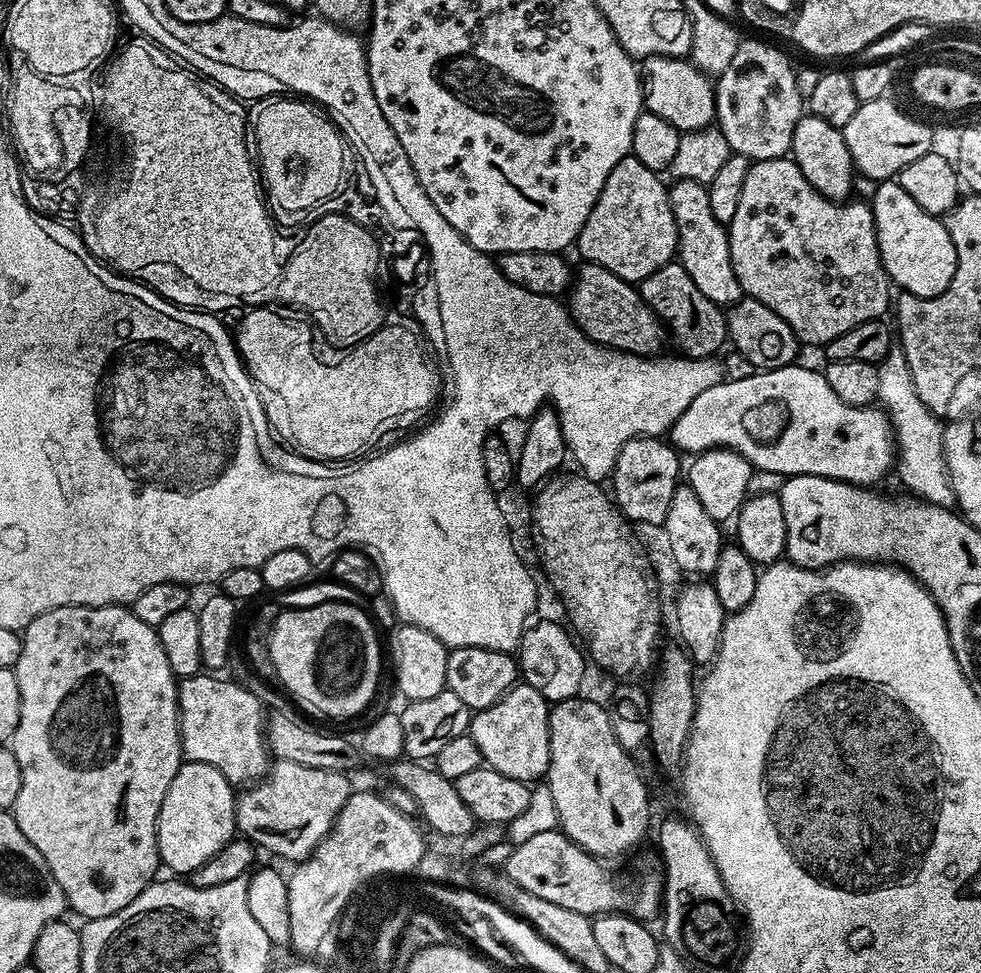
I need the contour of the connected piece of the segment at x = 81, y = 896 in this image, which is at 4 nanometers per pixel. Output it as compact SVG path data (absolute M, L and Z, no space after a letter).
M123 604L58 606L54 610L46 610L46 614L38 614L38 618L34 618L34 622L30 622L22 629L20 657L14 671L18 678L18 690L20 691L20 721L12 735L10 747L14 758L18 758L18 766L22 770L22 790L18 790L18 798L12 804L10 811L18 822L18 830L22 830L22 834L26 834L26 838L30 838L30 842L34 842L34 850L38 850L38 854L42 854L42 858L46 858L46 866L50 866L50 874L54 874L58 886L62 886L62 894L68 899L68 908L71 911L74 910L78 915L84 916L83 919L85 921L106 918L110 914L118 914L118 910L130 906L130 902L134 902L134 898L138 898L138 894L142 894L142 890L146 890L148 885L157 879L156 867L159 869L162 861L160 851L158 850L158 842L156 841L156 823L158 822L160 807L162 806L162 798L166 798L166 790L170 790L170 782L174 782L174 774L178 774L182 763L182 753L180 750L180 703L176 697L178 678L170 670L170 661L166 659L166 650L162 650L159 631L146 626L146 622L142 622L142 618L138 618L132 613L131 607Z

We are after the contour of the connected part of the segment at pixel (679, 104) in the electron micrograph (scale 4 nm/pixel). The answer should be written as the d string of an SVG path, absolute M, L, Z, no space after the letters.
M673 56L645 57L640 66L642 98L647 111L670 122L681 133L709 127L716 114L715 87L691 61Z

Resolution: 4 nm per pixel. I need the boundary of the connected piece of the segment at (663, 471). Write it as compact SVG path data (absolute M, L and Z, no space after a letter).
M632 437L618 454L618 462L615 463L615 470L610 477L610 484L614 486L612 496L620 512L631 523L659 527L666 518L666 510L669 509L674 490L678 487L678 476L680 474L681 477L682 474L682 464L680 468L681 457L677 449L664 442L659 437Z

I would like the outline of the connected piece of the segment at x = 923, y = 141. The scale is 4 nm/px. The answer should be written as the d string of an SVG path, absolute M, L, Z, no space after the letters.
M891 99L882 100L865 100L860 105L860 109L854 114L854 118L850 118L850 122L846 122L846 126L842 129L846 146L849 147L852 161L855 164L855 171L862 177L869 176L872 182L883 180L891 180L899 177L900 171L906 166L910 166L910 162L914 162L918 158L922 158L922 154L933 151L932 132L920 120L915 120L912 116L907 116L902 109L896 104L891 104Z

